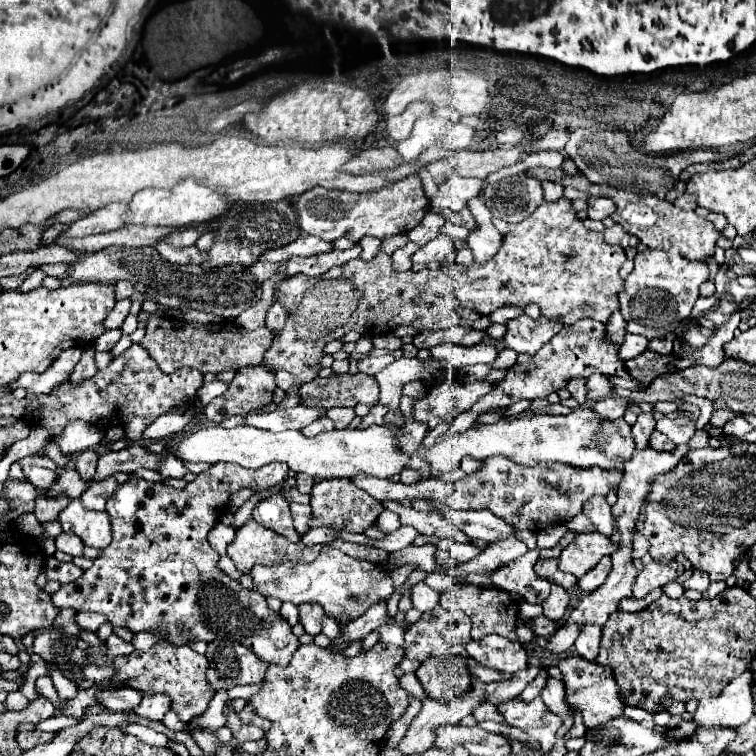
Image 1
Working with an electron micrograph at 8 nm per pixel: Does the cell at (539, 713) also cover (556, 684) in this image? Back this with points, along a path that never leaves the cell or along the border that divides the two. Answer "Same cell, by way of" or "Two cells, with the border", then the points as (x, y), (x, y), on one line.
Two cells, with the border (541, 696), (546, 707), (551, 709), (552, 713), (557, 713), (560, 717), (564, 718)

